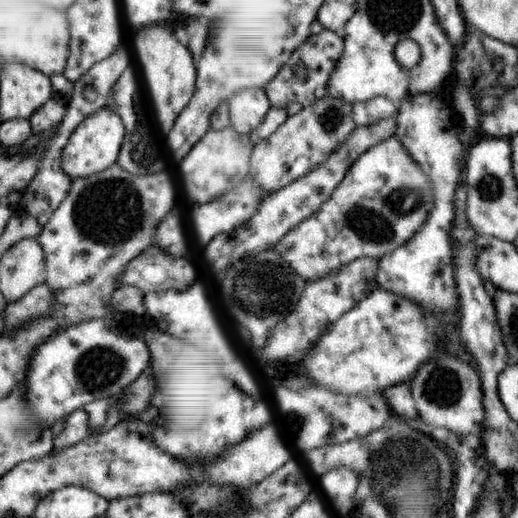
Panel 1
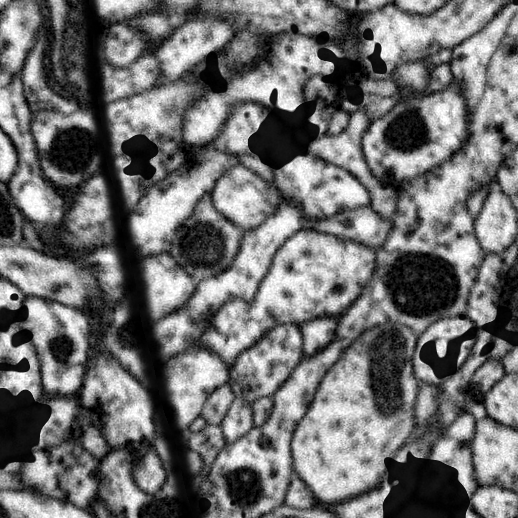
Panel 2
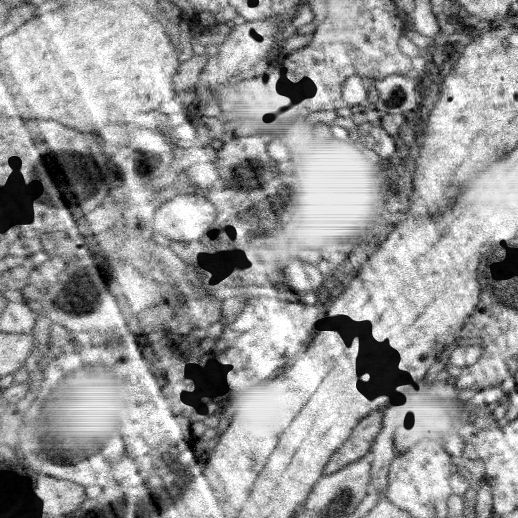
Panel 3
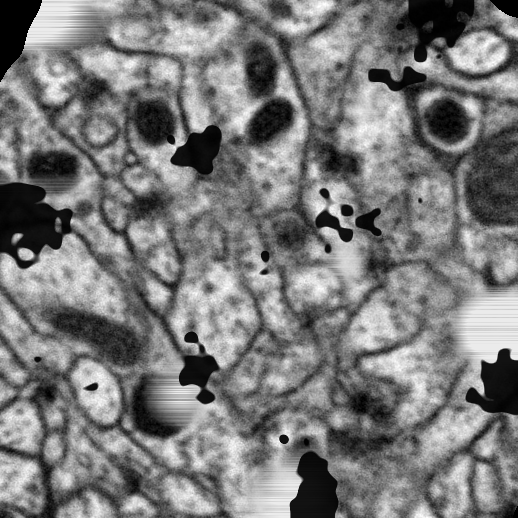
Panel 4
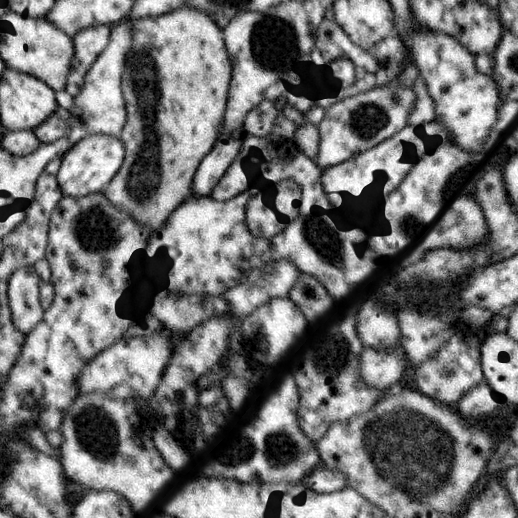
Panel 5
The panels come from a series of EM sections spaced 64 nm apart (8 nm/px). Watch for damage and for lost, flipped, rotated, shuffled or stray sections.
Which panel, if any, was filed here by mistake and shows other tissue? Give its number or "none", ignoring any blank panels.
3

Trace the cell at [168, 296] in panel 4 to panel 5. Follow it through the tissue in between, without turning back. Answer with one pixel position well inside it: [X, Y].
[221, 161]

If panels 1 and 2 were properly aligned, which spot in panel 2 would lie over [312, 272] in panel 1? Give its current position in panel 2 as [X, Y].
[159, 264]

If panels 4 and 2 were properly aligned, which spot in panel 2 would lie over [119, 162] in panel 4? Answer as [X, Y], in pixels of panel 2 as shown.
[205, 432]

